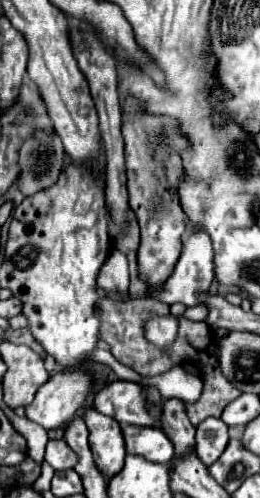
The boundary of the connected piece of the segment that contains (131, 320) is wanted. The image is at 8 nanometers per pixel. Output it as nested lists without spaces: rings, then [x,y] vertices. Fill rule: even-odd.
[[[101,298],[97,304],[97,310],[99,310],[99,318],[101,318],[101,334],[103,334],[101,340],[111,344],[111,352],[121,364],[133,368],[141,376],[159,376],[159,374],[169,372],[171,368],[175,368],[179,364],[197,366],[201,380],[203,380],[203,392],[201,392],[197,402],[193,402],[193,404],[185,402],[185,410],[187,410],[191,424],[197,426],[199,422],[203,422],[209,416],[219,418],[221,412],[225,410],[225,406],[231,400],[241,396],[241,392],[235,386],[231,386],[229,380],[221,372],[219,344],[215,340],[213,330],[205,322],[193,322],[193,320],[181,316],[175,342],[163,350],[145,338],[147,320],[151,320],[153,316],[167,316],[169,314],[167,304],[163,304],[161,300],[143,298],[143,300],[119,302],[119,300],[111,300],[111,298]]]

